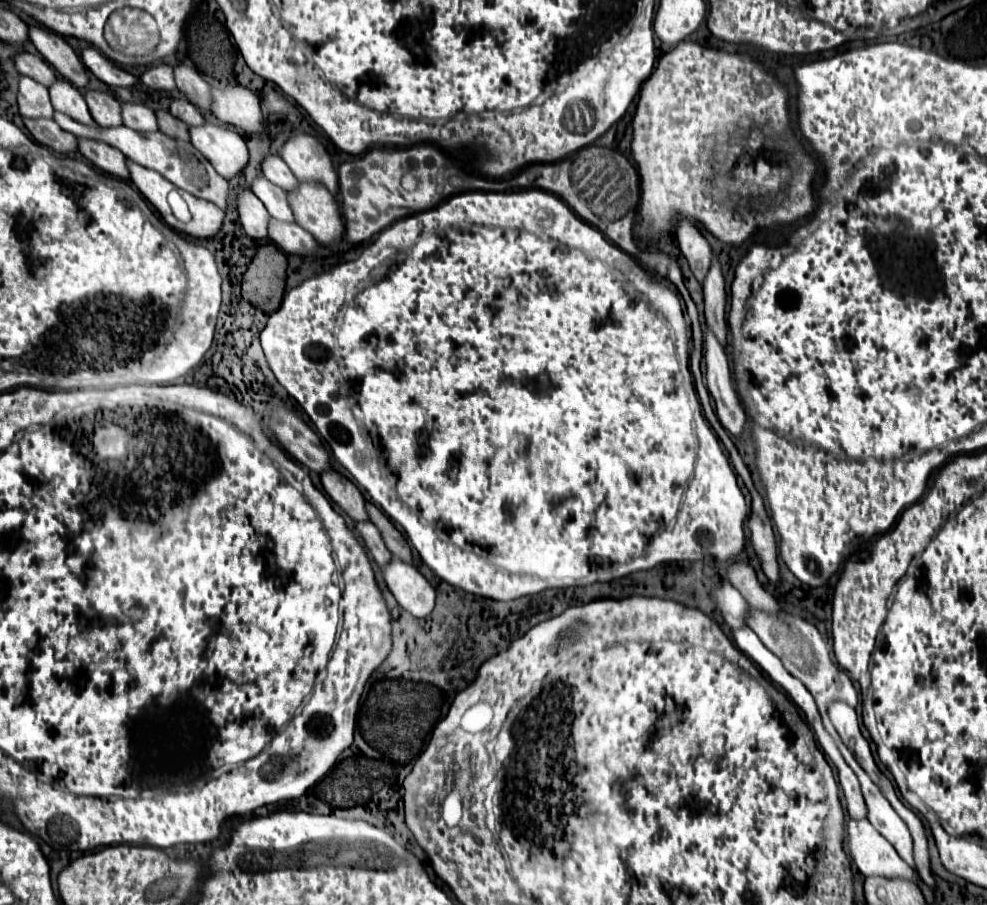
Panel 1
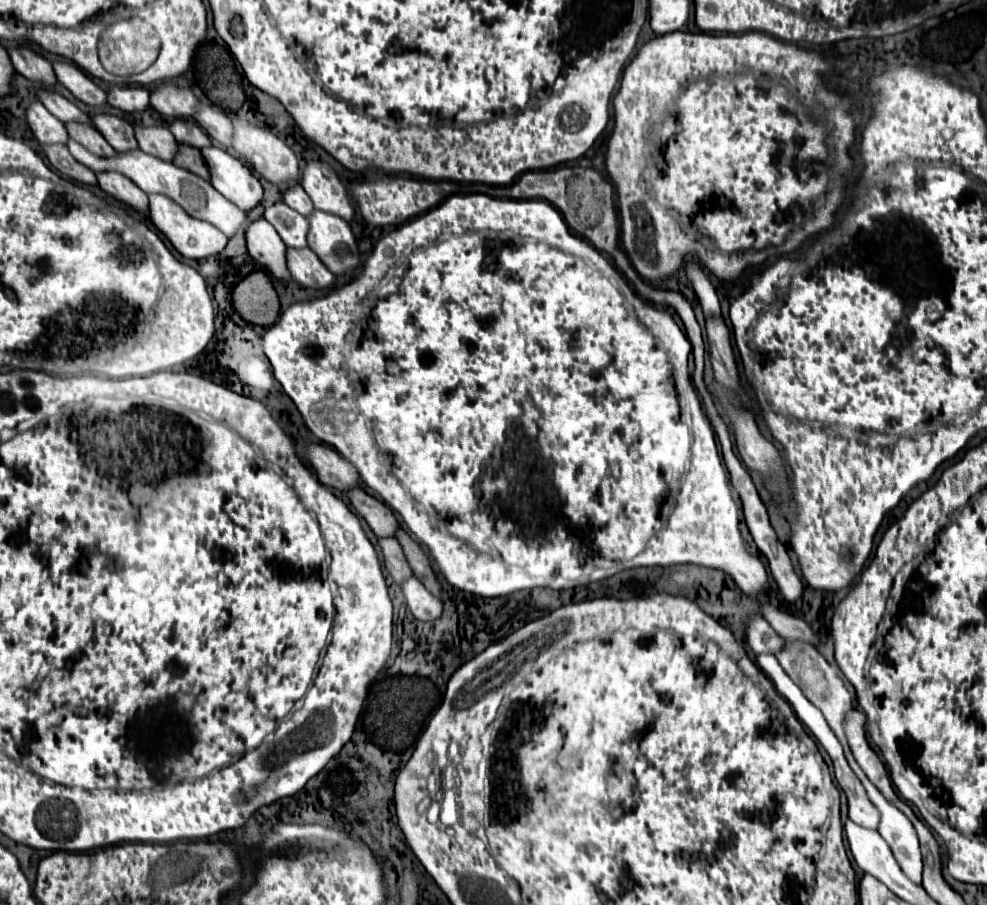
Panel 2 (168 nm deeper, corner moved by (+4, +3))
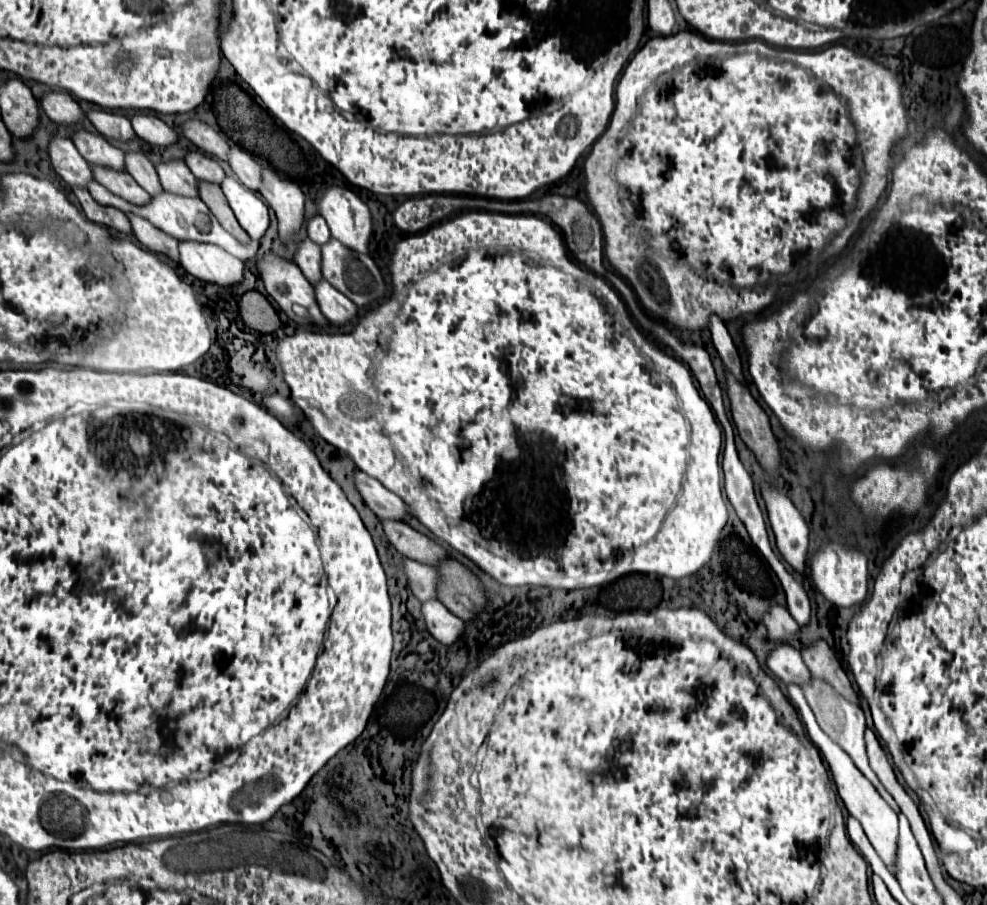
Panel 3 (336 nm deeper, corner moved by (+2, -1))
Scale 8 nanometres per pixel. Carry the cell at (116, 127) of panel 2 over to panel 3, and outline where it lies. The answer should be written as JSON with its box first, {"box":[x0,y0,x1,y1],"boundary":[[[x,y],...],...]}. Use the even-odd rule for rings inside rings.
{"box":[125,152,163,196],"boundary":[[[129,152],[125,154],[125,162],[127,162],[127,172],[135,178],[135,182],[145,188],[151,196],[157,196],[163,188],[161,182],[157,178],[157,170],[155,166],[145,158],[145,154],[141,152]]]}

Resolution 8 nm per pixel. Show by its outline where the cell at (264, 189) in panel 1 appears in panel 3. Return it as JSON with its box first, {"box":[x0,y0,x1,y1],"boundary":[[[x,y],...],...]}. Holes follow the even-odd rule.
{"box":[295,238,321,282],"boundary":[[[309,238],[301,240],[295,252],[295,264],[309,282],[321,282],[321,248]]]}

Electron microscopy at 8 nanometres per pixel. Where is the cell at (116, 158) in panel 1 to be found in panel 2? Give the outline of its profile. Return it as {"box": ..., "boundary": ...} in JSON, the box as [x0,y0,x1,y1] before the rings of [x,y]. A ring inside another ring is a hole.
{"box":[97,172,147,216],"boundary":[[[99,172],[97,182],[107,194],[121,200],[131,210],[147,216],[147,194],[143,194],[143,190],[139,190],[139,186],[135,186],[135,182],[131,182],[125,174]]]}

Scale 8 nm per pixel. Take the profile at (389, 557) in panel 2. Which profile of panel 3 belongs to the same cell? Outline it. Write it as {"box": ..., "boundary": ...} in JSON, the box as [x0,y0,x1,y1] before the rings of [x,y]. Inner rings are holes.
{"box":[405,558,437,600],"boundary":[[[405,558],[405,572],[409,578],[411,592],[421,600],[435,600],[437,598],[437,570],[425,566],[421,562]]]}

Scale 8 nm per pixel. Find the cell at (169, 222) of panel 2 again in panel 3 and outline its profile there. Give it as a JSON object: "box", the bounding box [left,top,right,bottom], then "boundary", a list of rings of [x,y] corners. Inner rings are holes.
{"box":[181,242,243,288],"boundary":[[[181,242],[181,266],[195,276],[197,280],[233,288],[243,282],[243,260],[227,254],[219,246],[213,244],[197,244],[197,242]]]}

